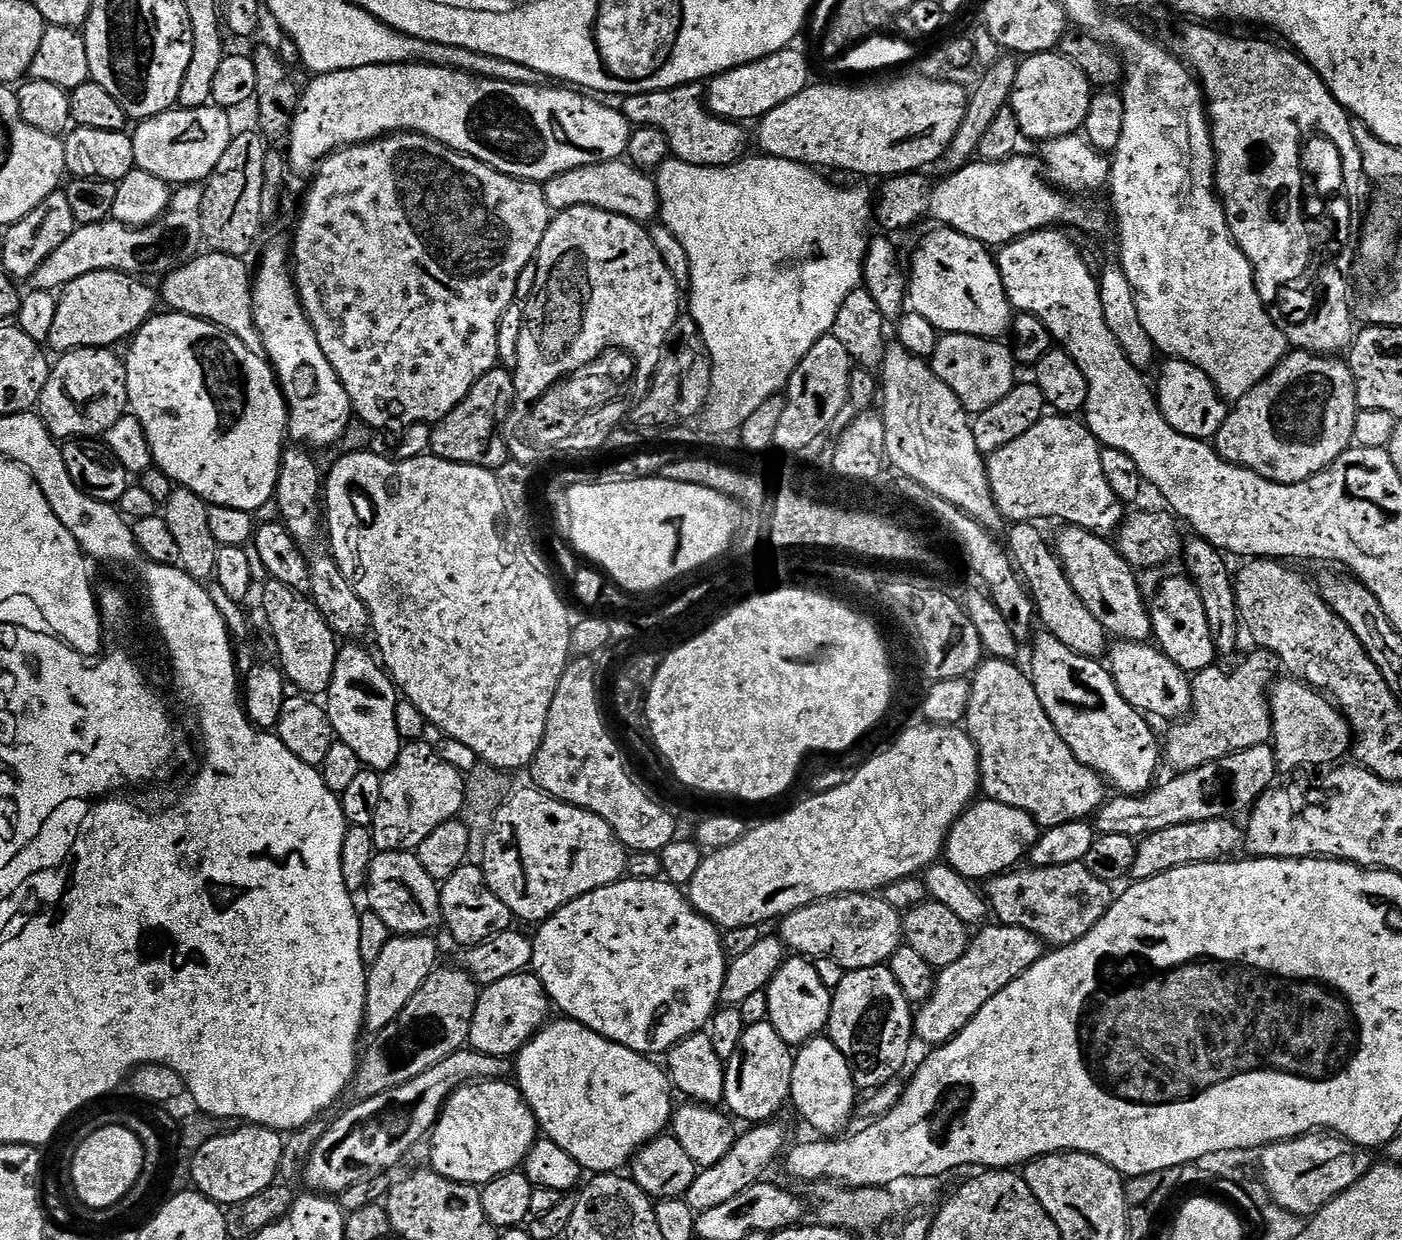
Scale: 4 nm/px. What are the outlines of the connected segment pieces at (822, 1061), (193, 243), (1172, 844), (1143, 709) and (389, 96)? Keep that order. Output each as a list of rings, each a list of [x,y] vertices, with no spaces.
[[[827,1035],[815,1036],[795,1049],[792,1061],[792,1095],[791,1107],[800,1111],[800,1116],[810,1127],[824,1138],[836,1138],[852,1120],[852,1111],[856,1108],[858,1089],[850,1066],[834,1046]]]
[[[185,184],[177,187],[172,193],[172,200],[158,219],[152,224],[146,224],[143,228],[130,228],[127,224],[119,224],[118,221],[111,218],[104,221],[102,224],[81,224],[77,227],[74,234],[70,234],[70,238],[66,238],[66,242],[62,242],[62,246],[58,246],[58,250],[54,250],[54,254],[50,254],[50,258],[46,258],[46,262],[42,262],[42,266],[38,266],[38,270],[32,276],[30,281],[31,287],[38,292],[55,293],[57,290],[62,290],[70,282],[74,282],[74,278],[82,278],[82,274],[94,274],[95,272],[127,272],[129,274],[143,274],[145,277],[157,276],[163,277],[169,272],[173,272],[175,268],[180,268],[188,263],[189,260],[195,258],[201,251],[204,244],[204,235],[202,234],[202,198],[204,197],[204,189],[200,184]]]
[[[1210,819],[1206,822],[1184,823],[1182,826],[1170,826],[1169,829],[1152,832],[1137,843],[1137,851],[1132,867],[1133,881],[1149,880],[1158,874],[1182,865],[1213,863],[1232,853],[1243,845],[1243,829],[1236,826],[1233,819]]]
[[[1116,640],[1106,653],[1106,667],[1112,673],[1122,698],[1137,711],[1167,722],[1179,721],[1191,713],[1192,682],[1189,673],[1170,662],[1159,647],[1148,642],[1139,644],[1133,640]]]
[[[375,64],[354,70],[322,72],[311,79],[308,85],[303,85],[292,133],[286,141],[286,159],[291,171],[305,177],[315,173],[324,157],[345,146],[366,144],[369,140],[396,133],[415,132],[418,136],[437,140],[455,152],[481,160],[507,176],[543,182],[578,166],[621,159],[627,153],[634,131],[619,107],[599,104],[596,101],[599,99],[583,91],[569,90],[564,86],[522,86],[474,76],[455,68],[434,68],[426,64]]]

